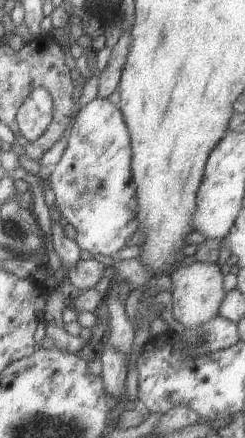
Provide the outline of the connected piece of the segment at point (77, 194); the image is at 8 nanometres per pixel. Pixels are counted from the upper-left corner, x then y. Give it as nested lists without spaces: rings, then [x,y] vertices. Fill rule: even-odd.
[[[97,96],[81,106],[69,132],[65,150],[59,162],[53,166],[49,177],[50,186],[56,197],[55,207],[61,213],[63,224],[75,230],[73,242],[81,251],[95,255],[112,256],[127,247],[126,240],[137,233],[137,194],[131,180],[131,140],[124,116],[118,106]]]

